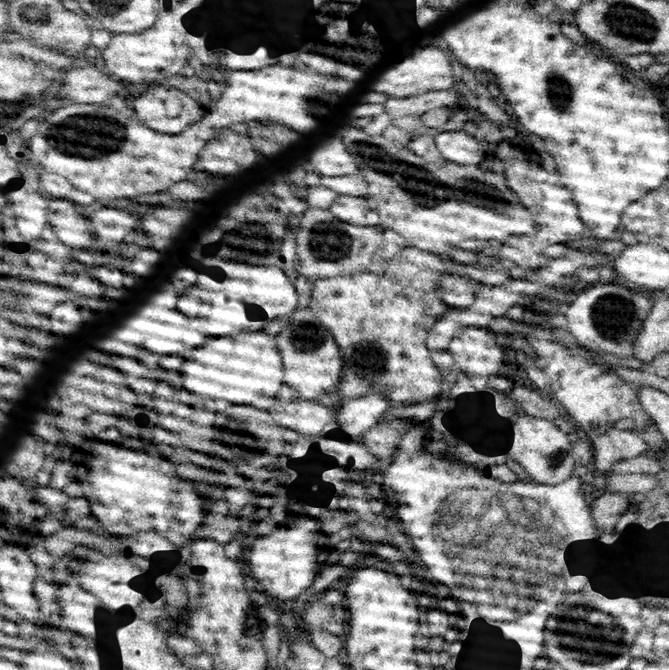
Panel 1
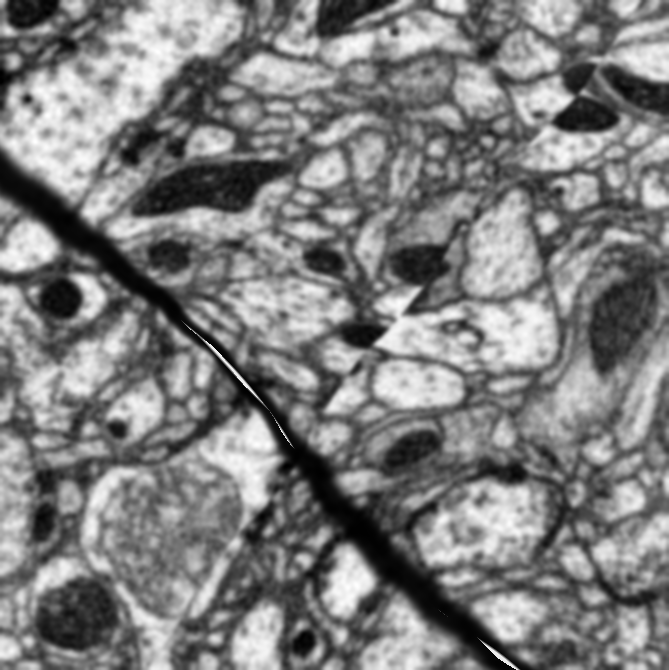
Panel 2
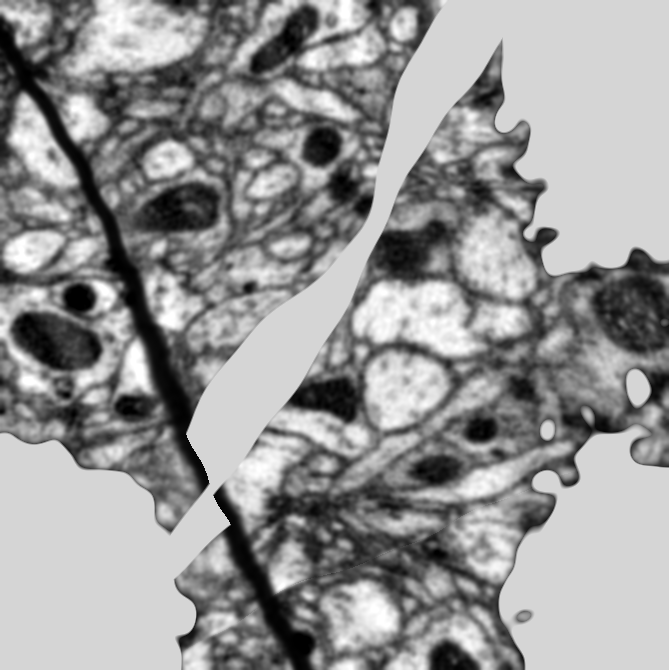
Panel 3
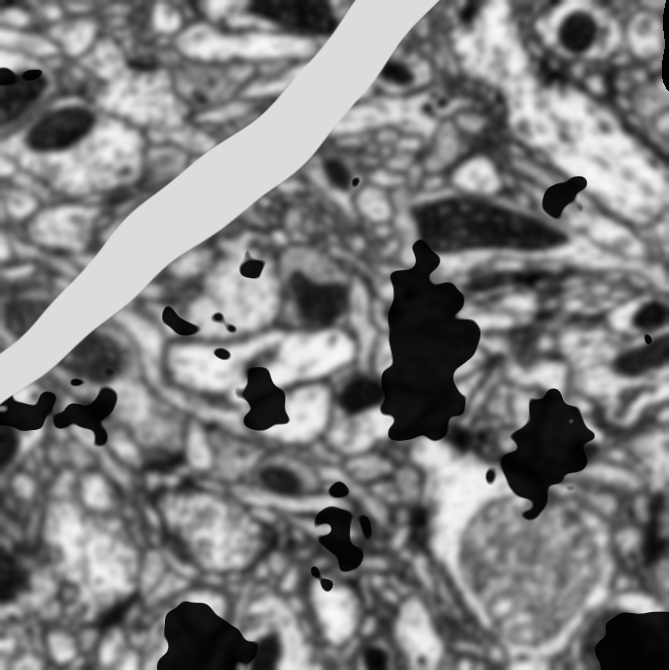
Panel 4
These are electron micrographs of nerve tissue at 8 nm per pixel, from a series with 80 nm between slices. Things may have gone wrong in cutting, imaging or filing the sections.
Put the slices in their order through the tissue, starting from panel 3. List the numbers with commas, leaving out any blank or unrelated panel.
3, 4, 2, 1

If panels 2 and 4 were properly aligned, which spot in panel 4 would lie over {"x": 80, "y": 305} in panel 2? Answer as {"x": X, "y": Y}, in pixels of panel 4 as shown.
{"x": 630, "y": 323}

